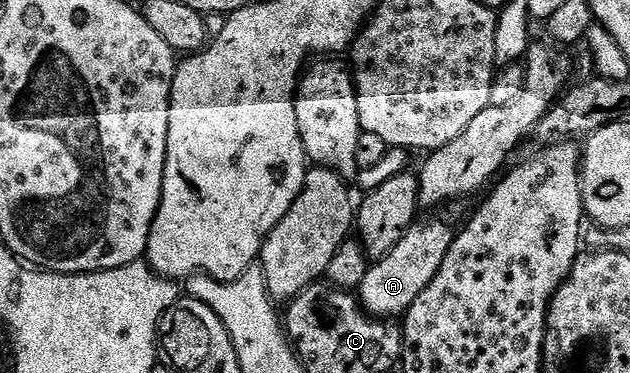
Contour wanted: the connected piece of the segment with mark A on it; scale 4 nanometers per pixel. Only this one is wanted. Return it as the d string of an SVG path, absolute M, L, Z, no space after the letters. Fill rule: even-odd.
M424 220L413 224L404 234L404 238L400 238L400 242L392 246L387 256L371 263L364 282L356 289L362 307L371 316L375 318L405 316L412 302L420 298L420 290L424 290L424 286L428 286L432 278L436 278L436 270L444 266L444 258L456 235L455 229L450 229L442 220Z

